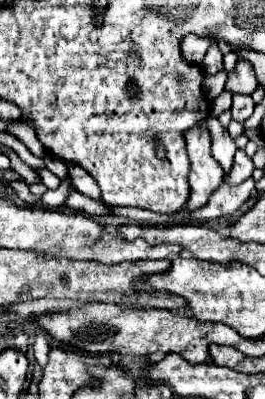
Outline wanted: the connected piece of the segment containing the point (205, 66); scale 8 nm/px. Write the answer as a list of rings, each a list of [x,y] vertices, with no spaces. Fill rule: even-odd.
[[[212,43],[212,45],[208,47],[206,57],[204,57],[204,61],[202,61],[200,67],[202,67],[202,71],[204,71],[206,75],[214,75],[214,73],[218,73],[218,71],[224,69],[224,67],[222,67],[222,51],[220,51],[218,43]]]

